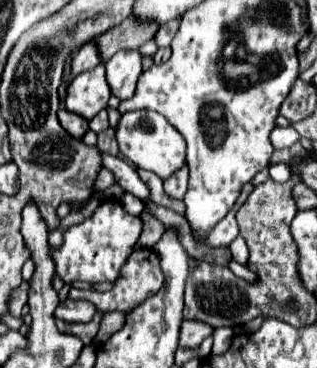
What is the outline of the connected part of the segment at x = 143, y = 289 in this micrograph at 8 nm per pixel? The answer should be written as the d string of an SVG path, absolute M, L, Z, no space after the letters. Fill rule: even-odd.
M137 249L131 253L127 263L121 267L119 277L113 283L113 289L107 293L97 293L97 291L81 291L81 289L71 289L69 299L87 299L97 305L97 309L107 311L131 311L139 303L143 303L147 297L155 295L163 285L163 273L159 267L159 255L153 249Z

